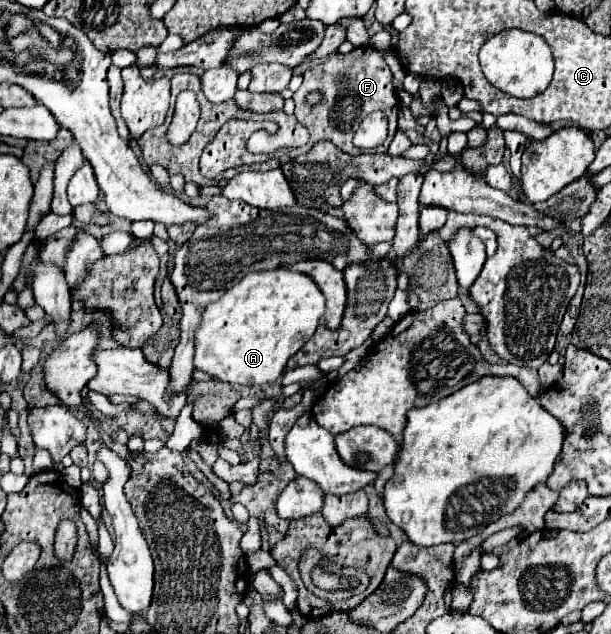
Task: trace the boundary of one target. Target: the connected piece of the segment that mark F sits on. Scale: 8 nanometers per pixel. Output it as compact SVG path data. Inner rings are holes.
M356 47L348 55L334 53L324 63L318 63L318 65L310 67L308 71L304 71L302 77L304 77L304 83L294 93L294 103L296 103L294 115L308 129L310 141L300 149L284 149L284 151L280 151L282 155L296 157L300 153L310 151L312 145L316 145L318 141L330 141L344 153L360 155L364 151L356 149L352 145L352 137L354 137L360 121L372 111L384 111L388 115L388 121L390 121L388 141L392 141L392 137L396 133L396 113L400 109L400 103L398 103L396 91L392 87L392 71L378 51L374 51L372 47ZM312 91L322 93L322 101L316 105L310 105L306 101L306 97ZM328 95L332 95L332 99L328 99Z

